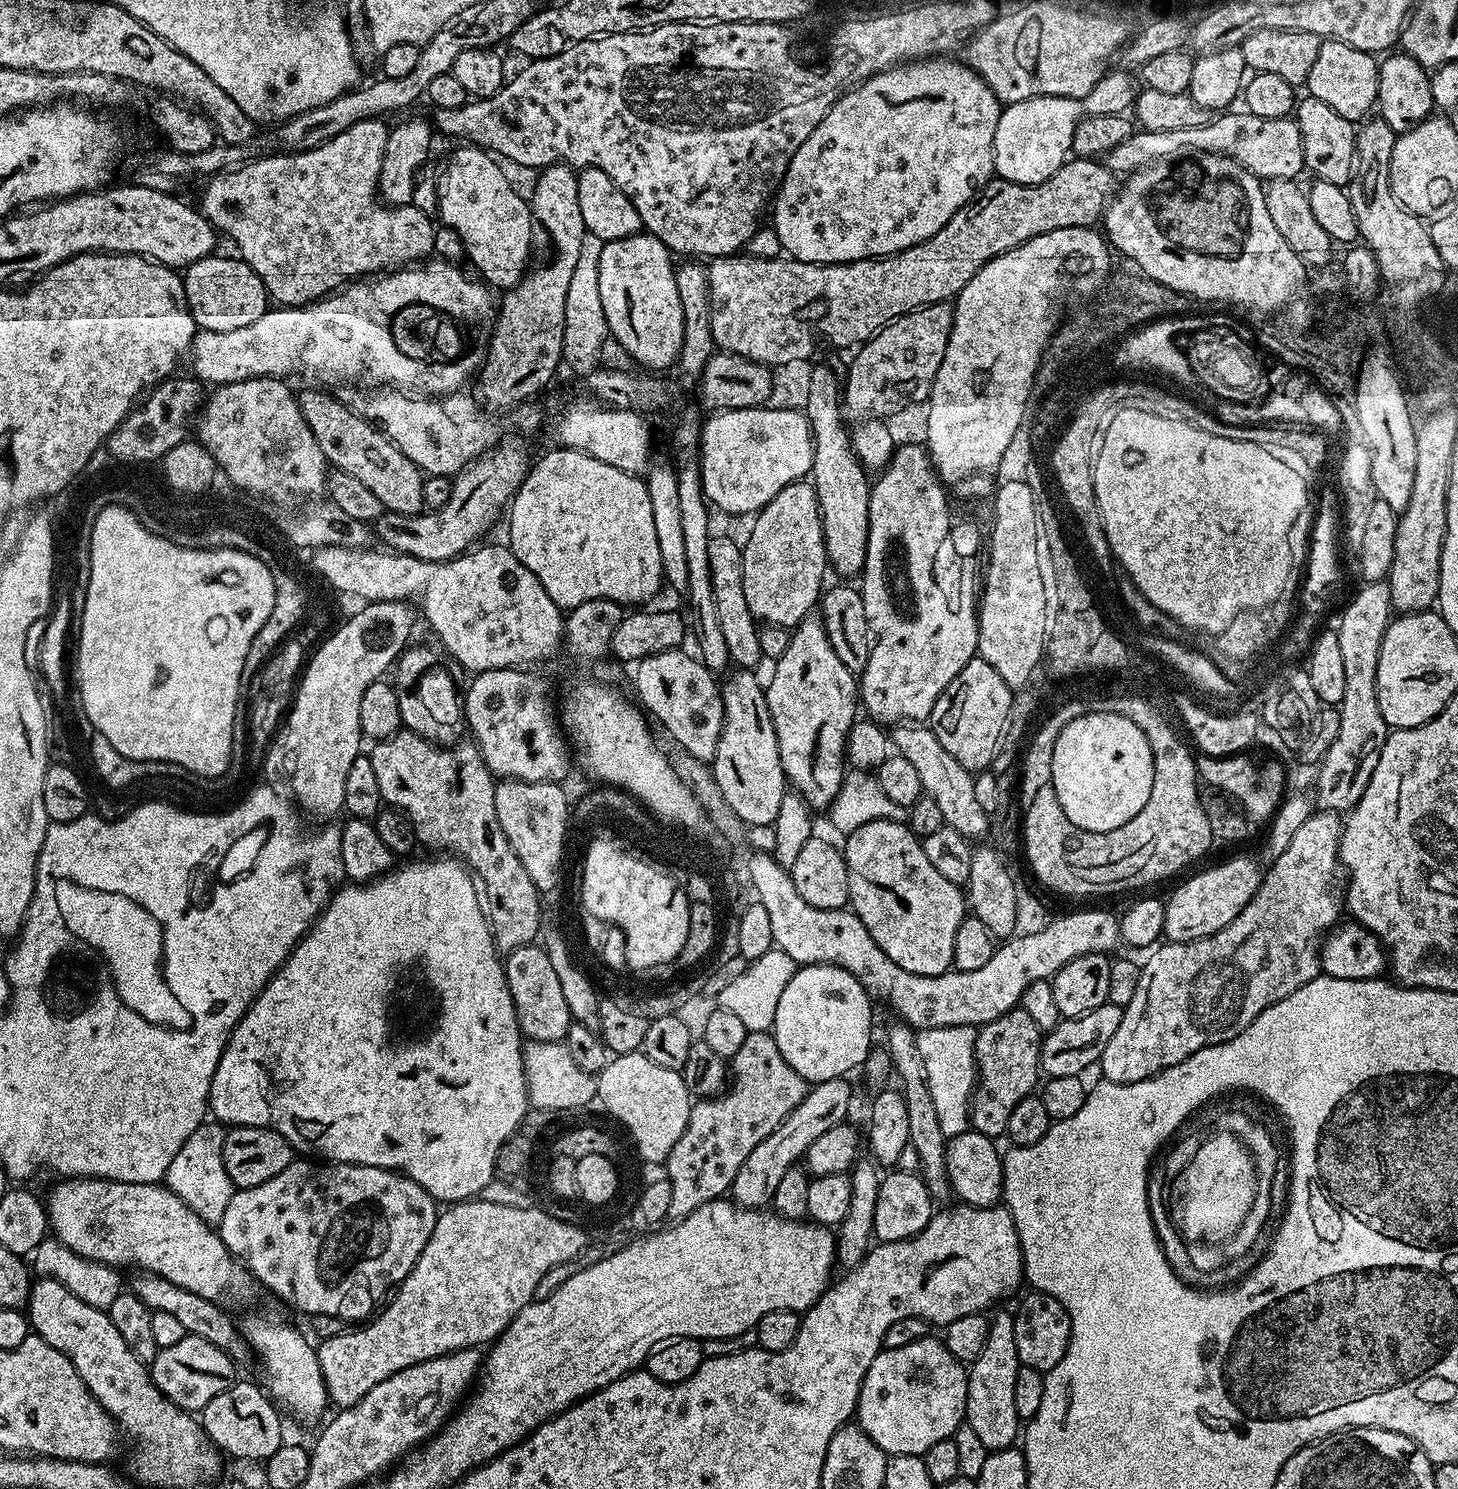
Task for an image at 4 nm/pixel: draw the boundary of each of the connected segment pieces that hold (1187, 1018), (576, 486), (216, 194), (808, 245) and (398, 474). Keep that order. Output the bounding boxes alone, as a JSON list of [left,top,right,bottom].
[[1098,812,1342,1084],[508,447,665,610],[198,118,436,305],[770,58,1002,264],[299,388,425,516]]

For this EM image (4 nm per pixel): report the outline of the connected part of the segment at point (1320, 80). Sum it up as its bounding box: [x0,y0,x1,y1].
[1307,39,1380,122]

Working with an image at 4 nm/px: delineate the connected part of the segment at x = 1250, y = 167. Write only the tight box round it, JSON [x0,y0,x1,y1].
[1104,110,1305,181]

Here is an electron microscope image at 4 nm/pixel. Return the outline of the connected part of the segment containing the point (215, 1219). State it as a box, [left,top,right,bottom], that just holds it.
[163,1122,234,1226]

